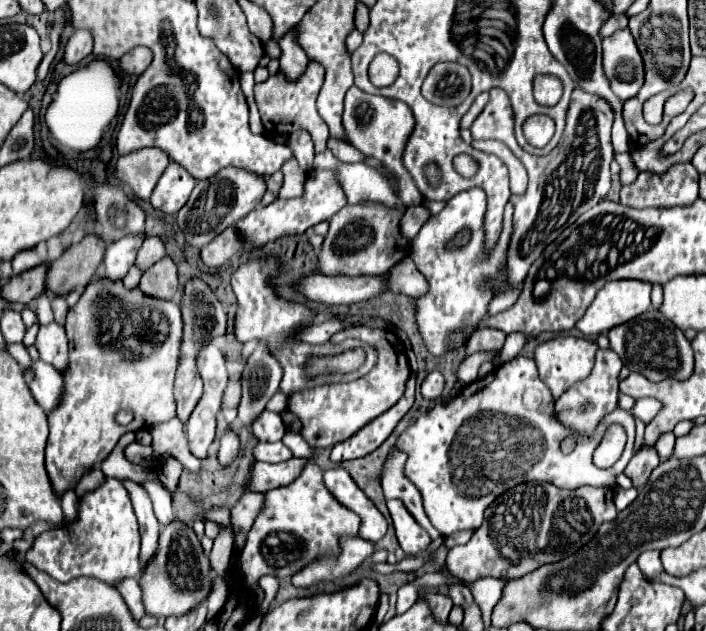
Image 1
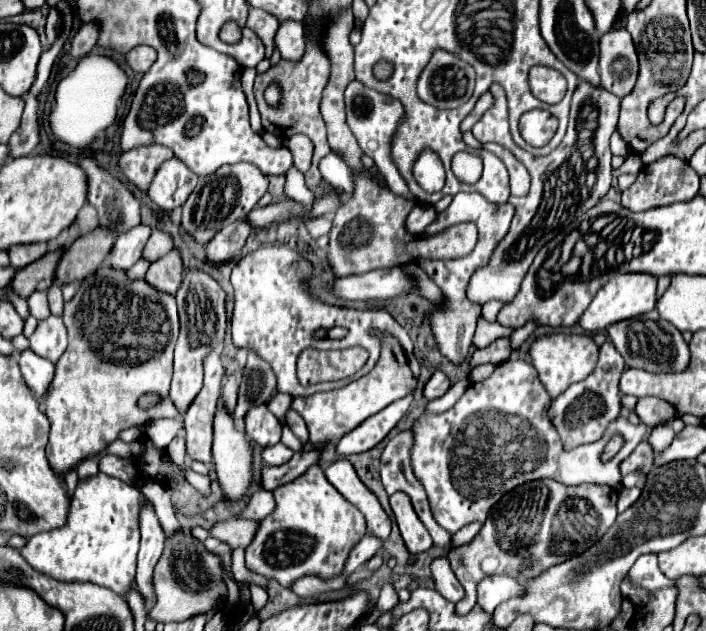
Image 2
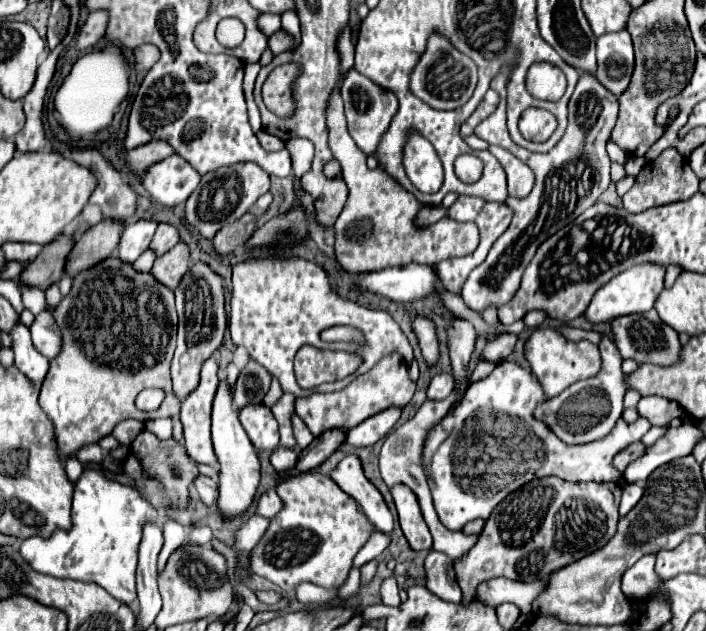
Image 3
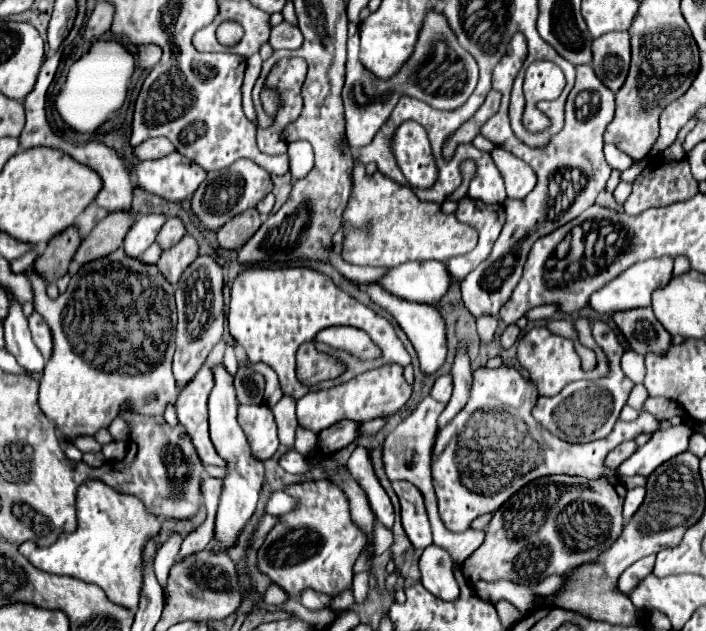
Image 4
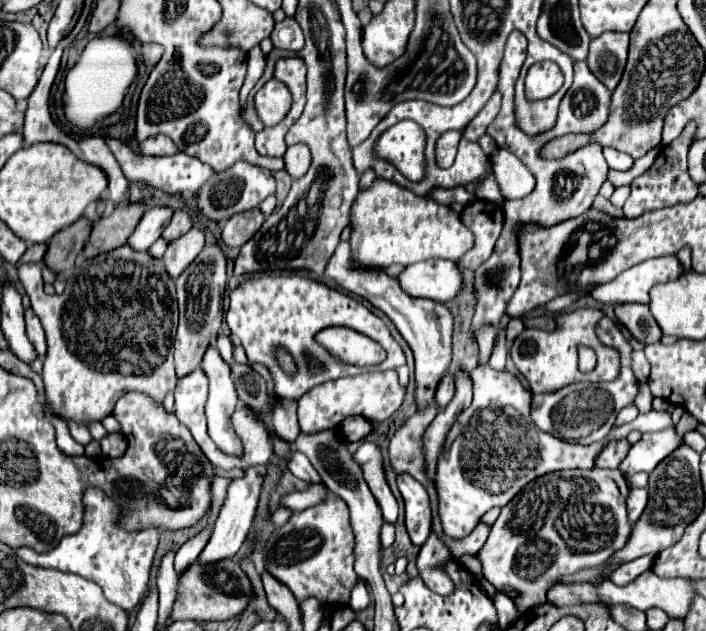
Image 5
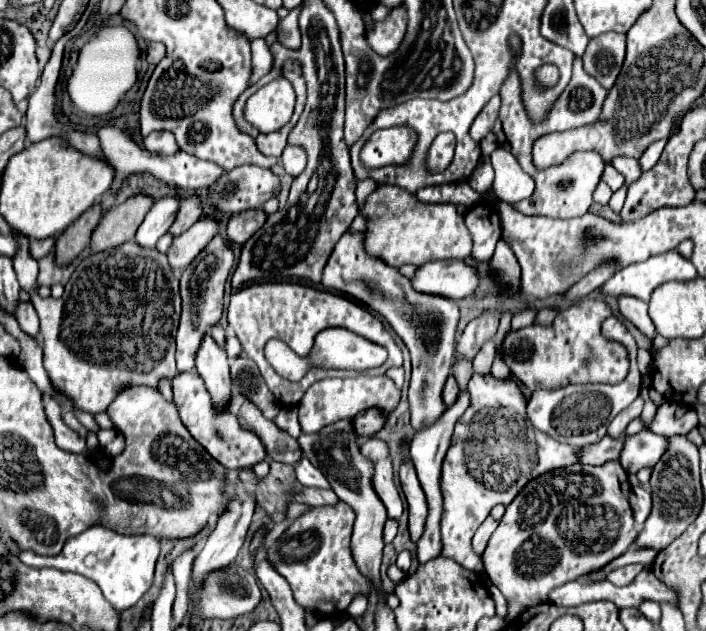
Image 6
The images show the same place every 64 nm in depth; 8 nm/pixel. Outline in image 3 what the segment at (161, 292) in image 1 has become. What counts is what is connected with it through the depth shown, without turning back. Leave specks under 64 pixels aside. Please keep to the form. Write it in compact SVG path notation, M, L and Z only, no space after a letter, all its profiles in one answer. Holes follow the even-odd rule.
M180 242L172 250L168 250L164 256L156 258L152 266L152 274L156 276L156 280L160 280L162 284L174 290L180 284L184 272L188 272L190 264L192 264L190 246L186 242Z

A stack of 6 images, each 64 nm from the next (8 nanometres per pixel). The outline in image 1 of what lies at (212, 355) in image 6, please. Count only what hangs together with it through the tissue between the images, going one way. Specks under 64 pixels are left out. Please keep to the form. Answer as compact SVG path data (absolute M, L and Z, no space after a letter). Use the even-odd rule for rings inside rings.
M226 428L222 432L222 436L218 438L218 462L222 468L230 468L232 462L238 458L240 454L240 438L236 432L232 432L230 428Z

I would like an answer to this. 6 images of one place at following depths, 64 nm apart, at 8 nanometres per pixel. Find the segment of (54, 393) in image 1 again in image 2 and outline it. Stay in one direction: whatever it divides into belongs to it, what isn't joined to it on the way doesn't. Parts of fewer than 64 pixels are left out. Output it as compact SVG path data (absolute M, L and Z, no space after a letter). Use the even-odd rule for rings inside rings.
M22 350L18 354L18 366L26 384L36 392L36 396L42 398L54 376L54 364L44 360L42 356L36 356L32 350Z

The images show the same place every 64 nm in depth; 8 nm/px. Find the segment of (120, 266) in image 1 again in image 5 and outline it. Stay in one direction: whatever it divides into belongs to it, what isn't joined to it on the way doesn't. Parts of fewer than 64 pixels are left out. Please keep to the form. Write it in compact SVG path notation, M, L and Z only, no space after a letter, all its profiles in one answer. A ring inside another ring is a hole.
M154 206L154 208L146 210L146 214L138 222L134 234L128 238L128 244L134 250L148 250L162 236L172 214L174 214L174 210L168 206Z

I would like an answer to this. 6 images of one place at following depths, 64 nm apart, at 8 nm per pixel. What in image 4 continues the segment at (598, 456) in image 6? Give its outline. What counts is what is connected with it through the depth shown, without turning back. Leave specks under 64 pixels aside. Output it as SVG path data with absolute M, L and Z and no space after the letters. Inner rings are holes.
M630 440L630 442L624 442L624 444L618 444L612 452L608 452L608 456L606 456L606 464L608 464L608 468L612 468L612 470L616 470L632 452L636 450L636 444Z

